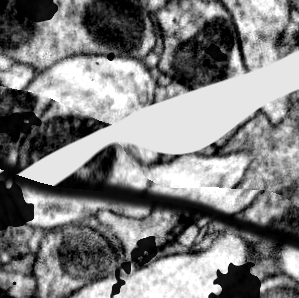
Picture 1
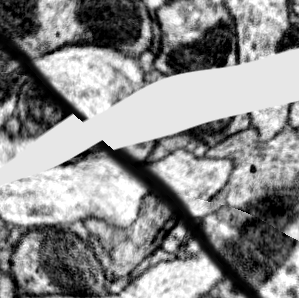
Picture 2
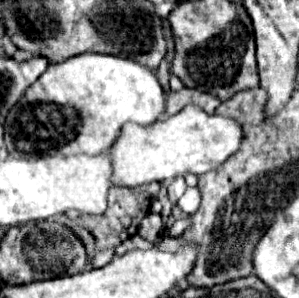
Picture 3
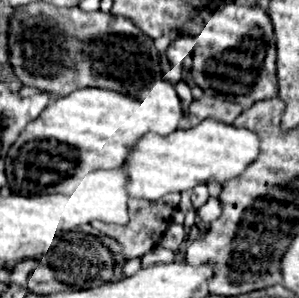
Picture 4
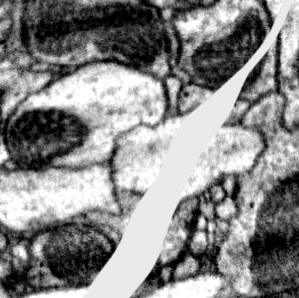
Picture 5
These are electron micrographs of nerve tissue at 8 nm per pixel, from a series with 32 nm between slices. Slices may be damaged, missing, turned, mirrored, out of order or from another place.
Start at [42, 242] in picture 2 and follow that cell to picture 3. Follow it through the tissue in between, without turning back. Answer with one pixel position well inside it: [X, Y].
[41, 251]

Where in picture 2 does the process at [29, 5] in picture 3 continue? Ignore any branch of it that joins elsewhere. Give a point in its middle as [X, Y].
[34, 13]

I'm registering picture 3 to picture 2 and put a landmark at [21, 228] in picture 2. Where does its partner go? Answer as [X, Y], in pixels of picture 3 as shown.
[2, 227]

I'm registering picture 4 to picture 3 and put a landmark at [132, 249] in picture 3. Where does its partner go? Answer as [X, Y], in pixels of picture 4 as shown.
[156, 260]

